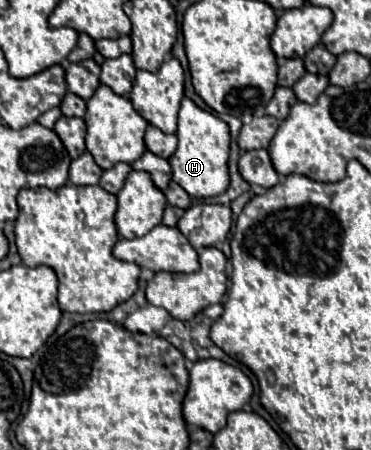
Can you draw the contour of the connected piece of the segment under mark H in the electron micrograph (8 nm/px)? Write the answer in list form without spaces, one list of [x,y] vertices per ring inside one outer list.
[[[190,98],[182,100],[178,114],[178,148],[170,156],[172,180],[180,184],[192,198],[210,198],[226,192],[230,184],[228,156],[230,156],[230,130],[208,110],[198,108]]]

